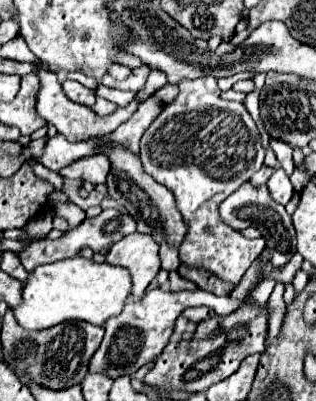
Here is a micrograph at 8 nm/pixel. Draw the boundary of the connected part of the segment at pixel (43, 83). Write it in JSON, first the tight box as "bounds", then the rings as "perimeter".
{"bounds":[35,64,141,142],"perimeter":[[[35,64],[35,72],[37,72],[37,76],[39,76],[37,114],[43,116],[49,124],[53,124],[59,134],[63,134],[67,140],[73,140],[73,142],[77,142],[77,140],[89,140],[89,138],[93,138],[93,136],[105,136],[105,134],[113,132],[113,128],[117,128],[121,122],[129,120],[131,114],[133,114],[133,112],[137,110],[137,106],[141,104],[139,98],[135,96],[129,106],[117,108],[111,116],[103,116],[103,118],[101,118],[101,116],[97,116],[89,106],[81,106],[81,104],[77,104],[77,102],[71,102],[71,100],[63,94],[61,82],[59,82],[55,70],[51,70],[51,68],[47,68],[47,66]]]}

